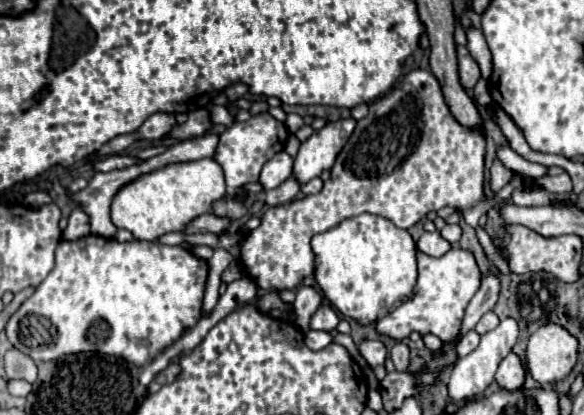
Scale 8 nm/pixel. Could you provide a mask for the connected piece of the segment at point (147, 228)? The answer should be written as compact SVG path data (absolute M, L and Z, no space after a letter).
M212 157L198 159L198 161L186 161L186 163L172 163L158 171L144 173L138 179L120 187L120 191L114 195L112 207L110 207L112 223L118 229L128 229L138 241L154 241L164 233L182 231L190 219L196 219L198 215L208 213L212 203L218 201L224 195L224 191L226 191L226 183L224 183L222 167Z

